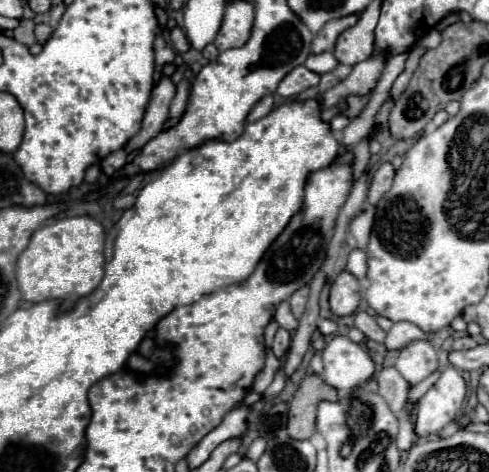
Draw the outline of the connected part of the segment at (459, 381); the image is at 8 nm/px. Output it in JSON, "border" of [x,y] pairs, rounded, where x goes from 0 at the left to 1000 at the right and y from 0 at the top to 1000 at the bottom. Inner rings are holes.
{"border":[[[914,778],[894,811],[853,854],[849,917],[857,930],[890,922],[914,896],[922,896],[951,845],[951,807],[943,786]]]}

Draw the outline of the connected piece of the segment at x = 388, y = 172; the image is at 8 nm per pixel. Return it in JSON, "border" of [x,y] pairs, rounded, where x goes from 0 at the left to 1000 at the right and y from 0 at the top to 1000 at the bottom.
{"border":[[[783,345],[767,371],[763,371],[763,383],[759,383],[759,396],[755,396],[755,430],[767,434],[800,396],[804,388],[804,371],[808,371],[808,358],[800,345]]]}

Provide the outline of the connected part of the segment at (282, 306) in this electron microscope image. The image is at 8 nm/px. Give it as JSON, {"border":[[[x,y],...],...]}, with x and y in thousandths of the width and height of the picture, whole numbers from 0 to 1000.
{"border":[[[579,638],[579,642],[571,642],[566,646],[566,659],[562,659],[562,680],[579,693],[579,697],[587,697],[587,701],[603,701],[607,697],[607,676],[599,672],[599,663],[595,663],[595,650],[591,650],[591,642],[587,638]]]}

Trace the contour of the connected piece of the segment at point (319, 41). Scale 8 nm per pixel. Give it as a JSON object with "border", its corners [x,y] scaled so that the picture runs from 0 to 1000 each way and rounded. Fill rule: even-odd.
{"border":[[[714,32],[706,40],[681,40],[673,44],[644,78],[640,87],[640,112],[661,112],[661,108],[681,108],[685,104],[685,87],[693,78],[697,66],[706,66],[710,57],[726,53],[730,49],[730,32]]]}

